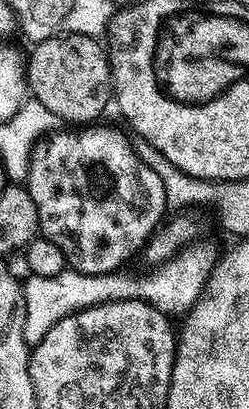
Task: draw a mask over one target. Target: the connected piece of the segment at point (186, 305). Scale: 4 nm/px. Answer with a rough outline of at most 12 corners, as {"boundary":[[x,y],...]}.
{"boundary":[[192,241],[148,274],[30,275],[28,347],[65,316],[141,300],[185,316],[221,257]]}

